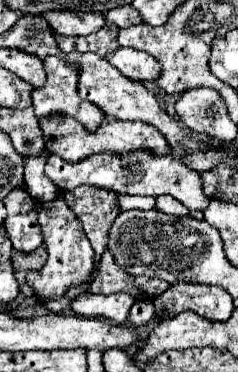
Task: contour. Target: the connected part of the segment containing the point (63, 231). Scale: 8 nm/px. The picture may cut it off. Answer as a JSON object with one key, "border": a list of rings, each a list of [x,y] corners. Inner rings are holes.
{"border":[[[54,199],[42,205],[40,227],[48,249],[48,261],[42,271],[28,273],[28,285],[32,285],[38,301],[46,301],[46,299],[58,299],[72,285],[82,285],[86,281],[86,277],[94,269],[94,251],[82,231],[82,223],[70,213],[70,209],[66,209],[66,201],[62,199]]]}

